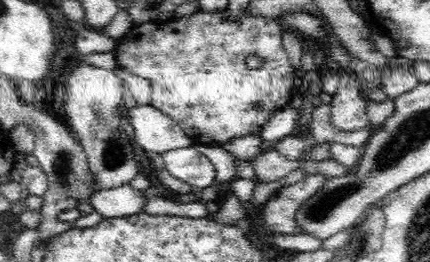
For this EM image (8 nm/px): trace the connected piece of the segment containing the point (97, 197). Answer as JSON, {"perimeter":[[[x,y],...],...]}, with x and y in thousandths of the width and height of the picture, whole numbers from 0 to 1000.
{"perimeter":[[[288,702],[219,729],[205,775],[240,832],[279,832],[330,809],[342,767],[330,725]]]}

